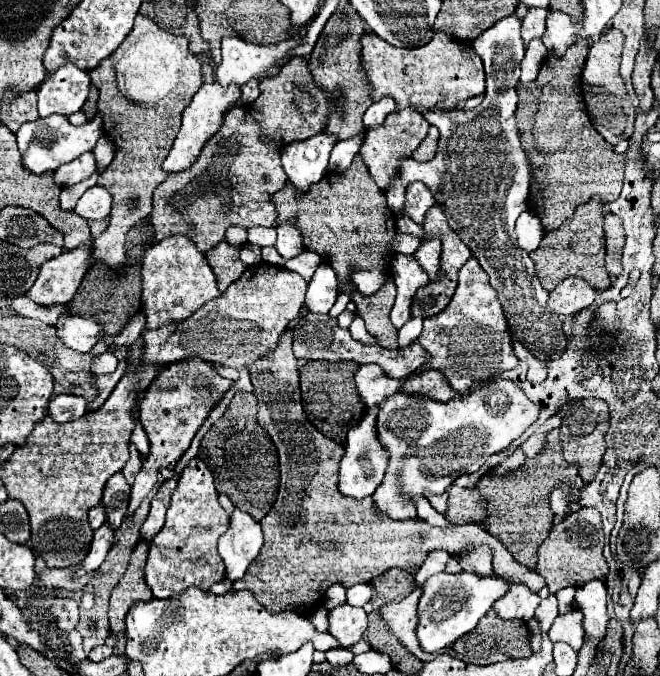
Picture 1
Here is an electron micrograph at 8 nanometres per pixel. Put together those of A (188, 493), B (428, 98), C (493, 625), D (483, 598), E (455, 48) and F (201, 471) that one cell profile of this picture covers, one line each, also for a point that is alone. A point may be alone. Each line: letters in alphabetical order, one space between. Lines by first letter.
A F
B E
C
D

